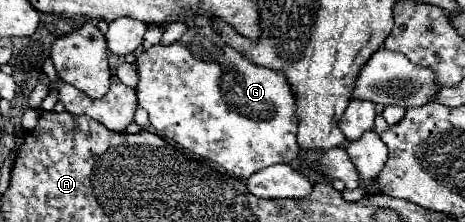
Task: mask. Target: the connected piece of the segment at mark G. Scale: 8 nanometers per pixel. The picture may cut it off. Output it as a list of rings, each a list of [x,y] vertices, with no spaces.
[[[206,24],[204,28],[188,28],[186,34],[172,46],[152,46],[136,60],[138,66],[138,104],[148,112],[150,124],[158,134],[180,146],[192,150],[198,156],[210,158],[232,172],[236,178],[246,180],[256,170],[272,164],[290,164],[298,158],[300,148],[296,142],[298,116],[294,112],[296,98],[282,72],[258,66],[250,62],[236,48],[228,46],[222,36]]]

